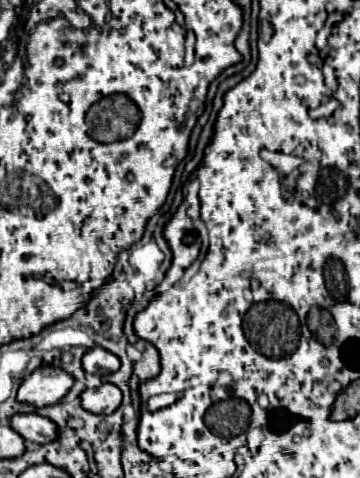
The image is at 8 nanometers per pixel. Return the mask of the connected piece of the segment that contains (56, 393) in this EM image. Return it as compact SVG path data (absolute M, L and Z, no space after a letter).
M40 366L30 376L26 376L18 388L18 402L32 406L52 406L62 402L72 390L74 380L66 370L58 366Z

